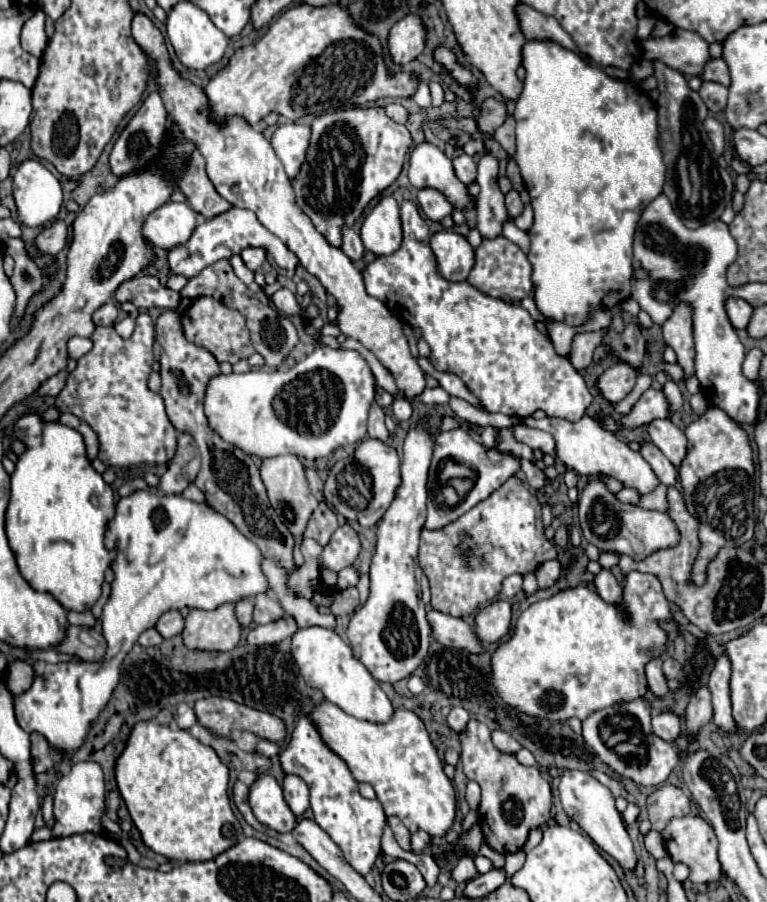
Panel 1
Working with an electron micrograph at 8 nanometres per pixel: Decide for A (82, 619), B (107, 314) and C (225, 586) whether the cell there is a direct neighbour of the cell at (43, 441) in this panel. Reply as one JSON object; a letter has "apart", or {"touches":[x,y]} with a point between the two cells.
{"A":{"touches":[78,611]},"B":"apart","C":{"touches":[104,538]}}

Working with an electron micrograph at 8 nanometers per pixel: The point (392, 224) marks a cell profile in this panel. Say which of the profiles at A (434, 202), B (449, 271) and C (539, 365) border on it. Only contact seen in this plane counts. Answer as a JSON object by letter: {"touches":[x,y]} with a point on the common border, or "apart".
{"A":"apart","B":"apart","C":{"touches":[401,233]}}

